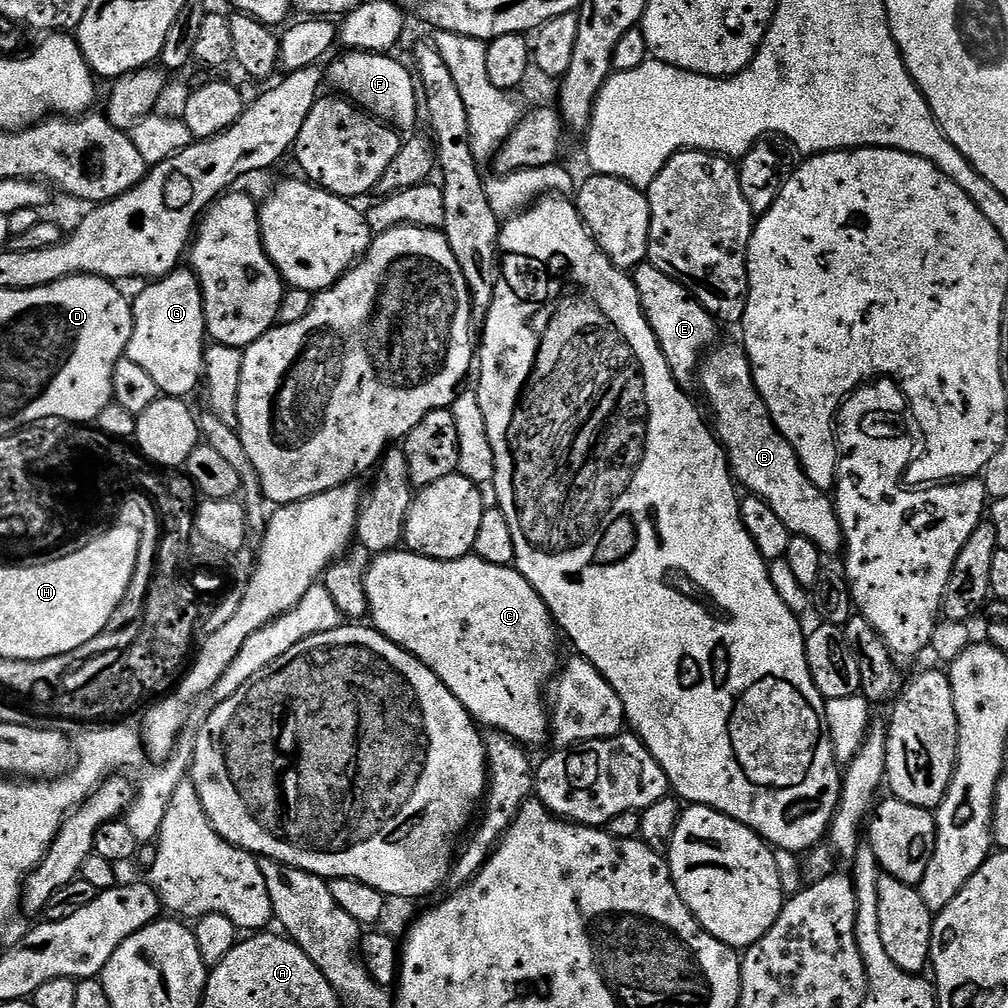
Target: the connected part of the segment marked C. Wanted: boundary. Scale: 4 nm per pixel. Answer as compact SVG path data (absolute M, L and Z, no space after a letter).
M393 550L377 555L369 563L364 585L370 620L376 631L418 657L462 702L477 725L505 732L511 740L525 746L549 743L546 689L562 664L560 644L556 641L558 629L546 602L521 572L512 566L494 566L494 562L486 562L475 554L457 560L435 560L417 552Z

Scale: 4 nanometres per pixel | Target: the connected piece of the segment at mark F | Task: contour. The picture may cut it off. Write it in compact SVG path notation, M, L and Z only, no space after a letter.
M347 51L342 53L340 58L336 59L328 72L326 70L326 78L331 84L338 88L336 89L341 95L344 95L357 107L363 109L368 115L372 115L378 120L383 121L389 127L395 128L400 132L408 132L416 122L418 114L420 115L420 98L415 77L408 69L400 62L390 58L391 55L375 52L353 52Z

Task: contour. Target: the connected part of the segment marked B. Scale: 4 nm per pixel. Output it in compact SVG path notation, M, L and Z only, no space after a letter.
M739 343L722 344L713 347L703 357L698 369L698 384L704 387L704 396L712 407L712 416L716 419L714 432L720 441L720 447L724 449L724 455L728 457L728 466L732 470L733 477L743 487L745 484L751 495L762 497L766 506L770 506L770 510L774 510L774 514L778 514L778 518L786 522L793 536L810 538L810 542L814 542L814 546L818 546L821 553L839 553L844 547L844 535L833 497L810 482L790 442L786 442L786 438L782 438L782 434L774 426L770 418L770 410L752 377L752 364L748 361L748 355L743 347Z

